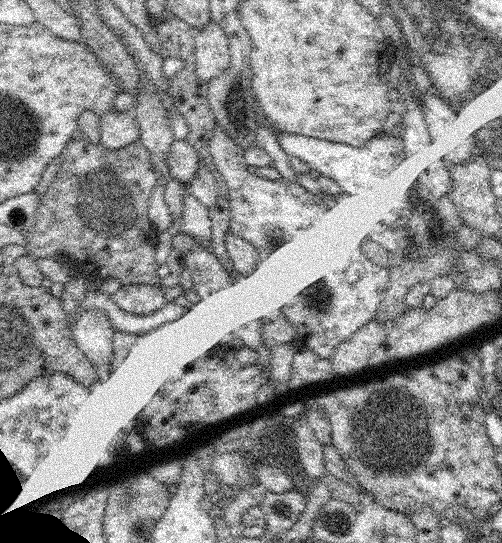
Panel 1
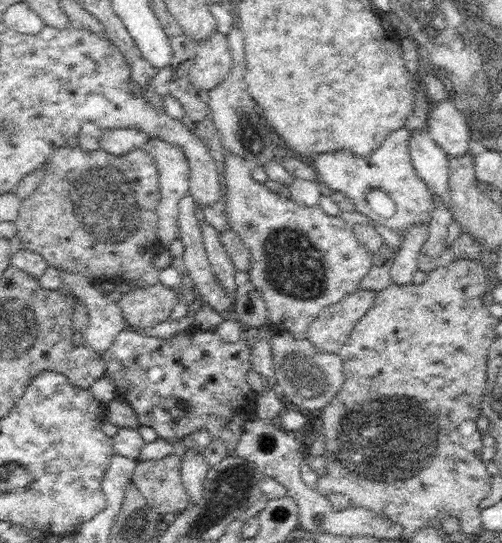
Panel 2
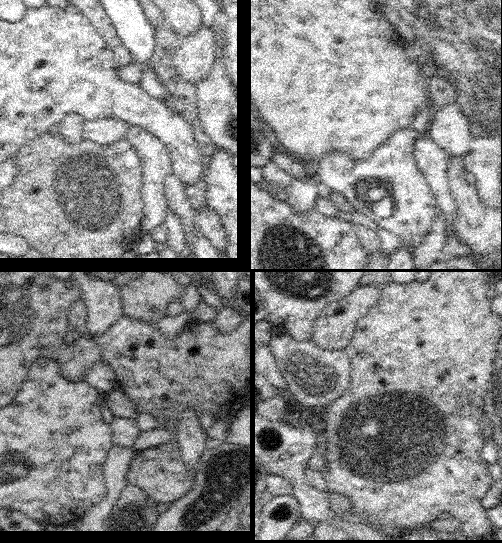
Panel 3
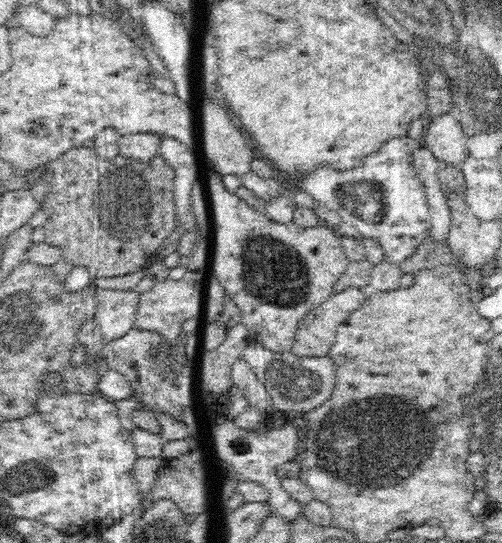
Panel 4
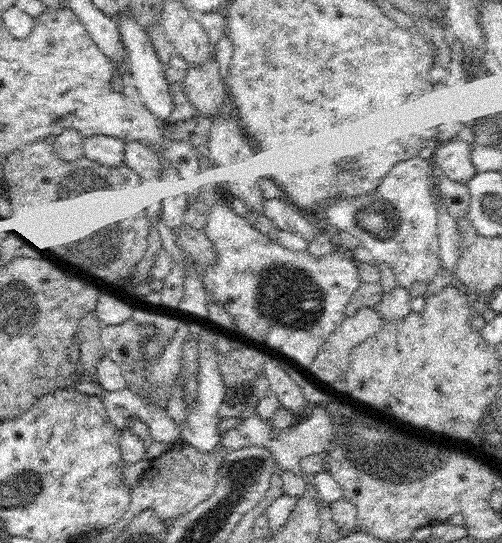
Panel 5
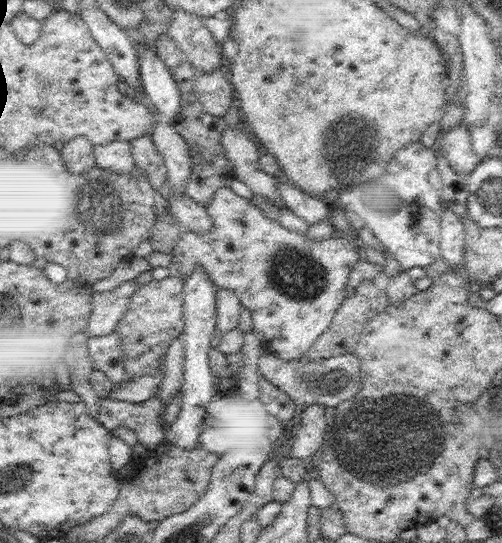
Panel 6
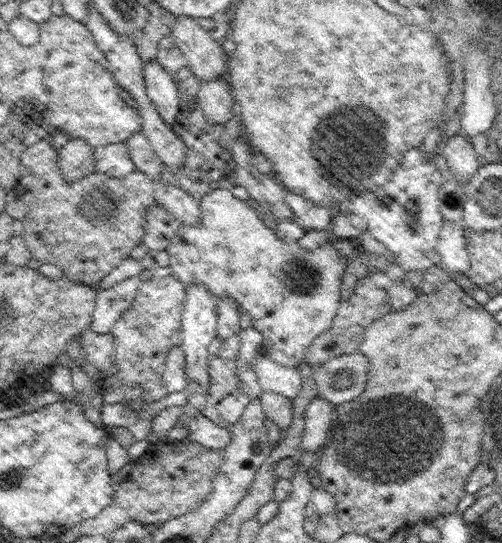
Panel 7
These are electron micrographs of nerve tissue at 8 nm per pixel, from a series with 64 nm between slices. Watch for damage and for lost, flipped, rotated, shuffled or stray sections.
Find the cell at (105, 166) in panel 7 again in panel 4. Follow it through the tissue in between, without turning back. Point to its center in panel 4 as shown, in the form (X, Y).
(145, 146)

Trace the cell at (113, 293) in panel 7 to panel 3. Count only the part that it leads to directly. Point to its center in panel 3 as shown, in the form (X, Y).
(104, 301)

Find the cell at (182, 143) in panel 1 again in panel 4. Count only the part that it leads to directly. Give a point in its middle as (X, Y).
(186, 167)

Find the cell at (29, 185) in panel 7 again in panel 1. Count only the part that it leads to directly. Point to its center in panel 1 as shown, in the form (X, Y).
(97, 206)

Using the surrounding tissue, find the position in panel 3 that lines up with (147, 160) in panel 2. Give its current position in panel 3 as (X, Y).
(132, 146)

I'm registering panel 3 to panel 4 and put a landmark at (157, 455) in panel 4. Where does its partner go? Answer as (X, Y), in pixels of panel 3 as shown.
(130, 446)

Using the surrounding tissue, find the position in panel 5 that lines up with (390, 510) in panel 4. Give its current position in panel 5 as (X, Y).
(415, 506)

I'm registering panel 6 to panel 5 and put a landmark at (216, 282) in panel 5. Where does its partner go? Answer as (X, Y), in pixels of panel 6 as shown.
(222, 258)

